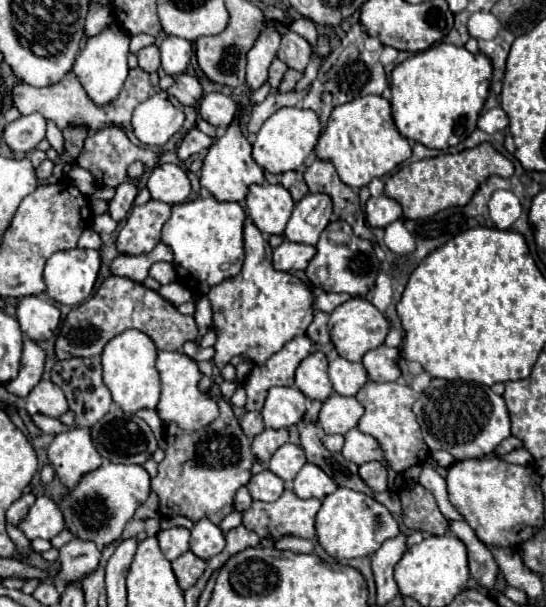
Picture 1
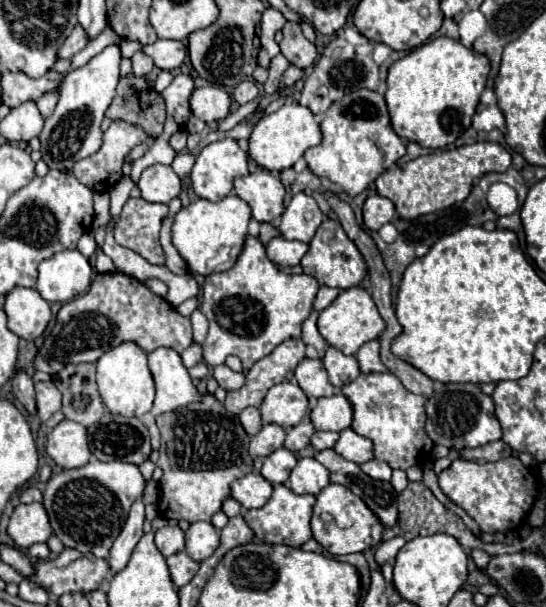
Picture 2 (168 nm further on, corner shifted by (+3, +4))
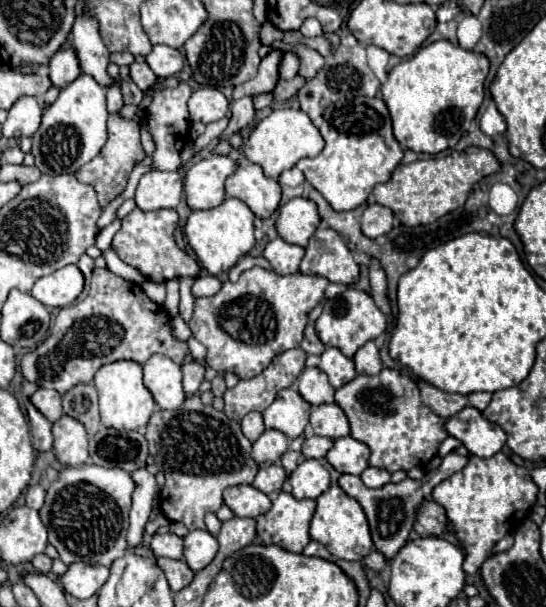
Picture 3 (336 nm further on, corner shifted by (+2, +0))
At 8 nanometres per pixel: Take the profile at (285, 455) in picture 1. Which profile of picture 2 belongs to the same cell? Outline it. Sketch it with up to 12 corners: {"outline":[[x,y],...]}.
{"outline":[[282,446],[264,458],[260,474],[276,484],[286,484],[298,462]]}

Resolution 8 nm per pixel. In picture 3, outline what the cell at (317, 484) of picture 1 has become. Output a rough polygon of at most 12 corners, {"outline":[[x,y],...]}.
{"outline":[[303,460],[289,476],[295,498],[315,500],[329,488],[323,462]]}

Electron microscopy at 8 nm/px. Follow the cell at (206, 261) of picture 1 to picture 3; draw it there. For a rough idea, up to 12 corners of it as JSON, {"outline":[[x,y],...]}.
{"outline":[[225,198],[193,210],[185,236],[217,276],[255,246],[255,214]]}

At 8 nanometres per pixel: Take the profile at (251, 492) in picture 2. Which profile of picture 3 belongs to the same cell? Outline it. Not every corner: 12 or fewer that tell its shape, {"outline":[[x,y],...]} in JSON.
{"outline":[[231,486],[223,502],[239,518],[257,518],[271,508],[253,486]]}

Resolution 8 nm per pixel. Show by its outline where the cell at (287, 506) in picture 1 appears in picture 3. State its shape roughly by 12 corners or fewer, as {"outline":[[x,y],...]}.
{"outline":[[279,492],[257,518],[263,544],[303,552],[315,500]]}

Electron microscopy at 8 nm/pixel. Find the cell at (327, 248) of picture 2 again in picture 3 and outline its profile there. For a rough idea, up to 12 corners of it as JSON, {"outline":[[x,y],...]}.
{"outline":[[319,228],[305,248],[303,274],[355,284],[359,266],[343,238]]}

